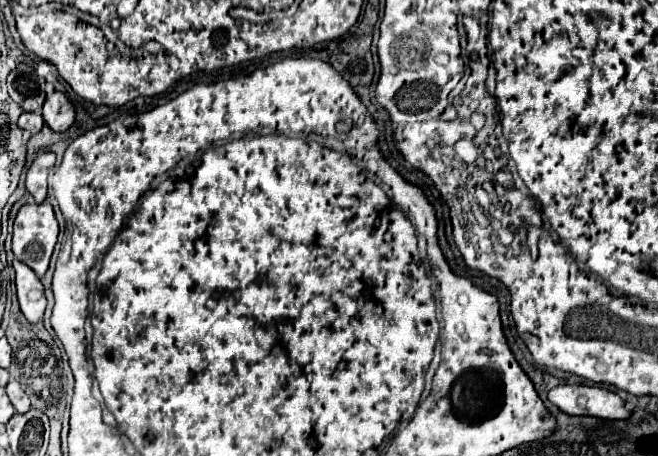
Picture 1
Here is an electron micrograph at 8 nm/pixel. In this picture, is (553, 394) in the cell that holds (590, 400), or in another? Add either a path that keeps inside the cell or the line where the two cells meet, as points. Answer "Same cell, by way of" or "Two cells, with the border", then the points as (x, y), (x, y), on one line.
Same cell, by way of (589, 394)

